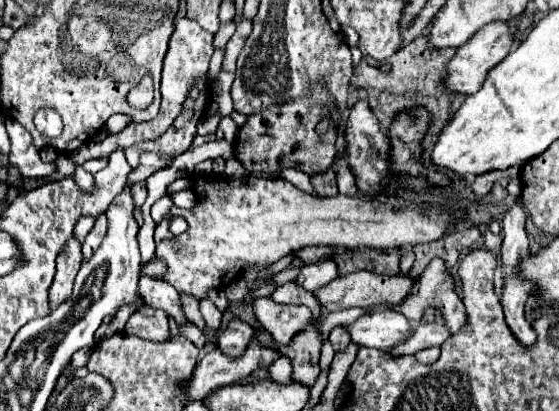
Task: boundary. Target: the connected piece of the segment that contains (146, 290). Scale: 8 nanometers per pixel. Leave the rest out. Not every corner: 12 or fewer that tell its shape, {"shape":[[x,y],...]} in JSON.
{"shape":[[141,274],[139,286],[147,306],[161,308],[177,326],[189,324],[177,290]]}

